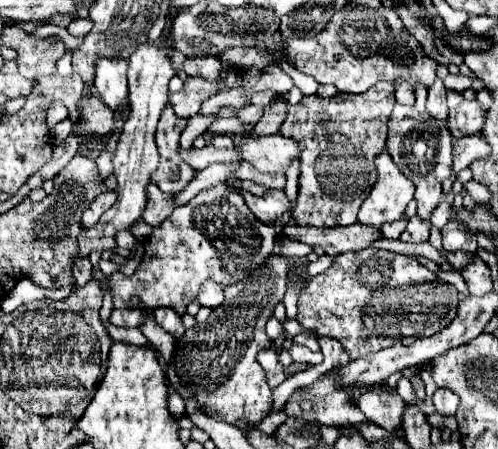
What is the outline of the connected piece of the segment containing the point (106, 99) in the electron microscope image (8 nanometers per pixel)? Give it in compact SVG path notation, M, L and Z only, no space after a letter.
M125 59L99 61L95 71L95 93L113 111L117 111L123 105L123 101L129 97Z

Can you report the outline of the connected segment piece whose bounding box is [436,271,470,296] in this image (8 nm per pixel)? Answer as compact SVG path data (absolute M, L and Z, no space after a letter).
M456 271L438 272L436 275L441 279L441 281L445 281L445 283L449 283L449 285L453 285L459 293L463 293L465 296L470 295L467 285L460 273Z

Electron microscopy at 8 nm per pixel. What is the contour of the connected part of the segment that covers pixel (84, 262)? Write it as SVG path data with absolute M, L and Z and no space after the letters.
M77 257L75 265L73 265L73 275L75 275L75 285L77 285L77 287L87 285L87 283L93 279L91 261L89 261L89 259L83 259L83 257Z

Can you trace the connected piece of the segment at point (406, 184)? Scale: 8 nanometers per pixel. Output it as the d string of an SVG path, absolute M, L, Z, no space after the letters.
M387 151L377 159L377 183L371 189L371 195L363 201L359 209L359 223L381 227L397 219L405 219L405 209L415 195L415 185L407 179L397 165L393 165Z

